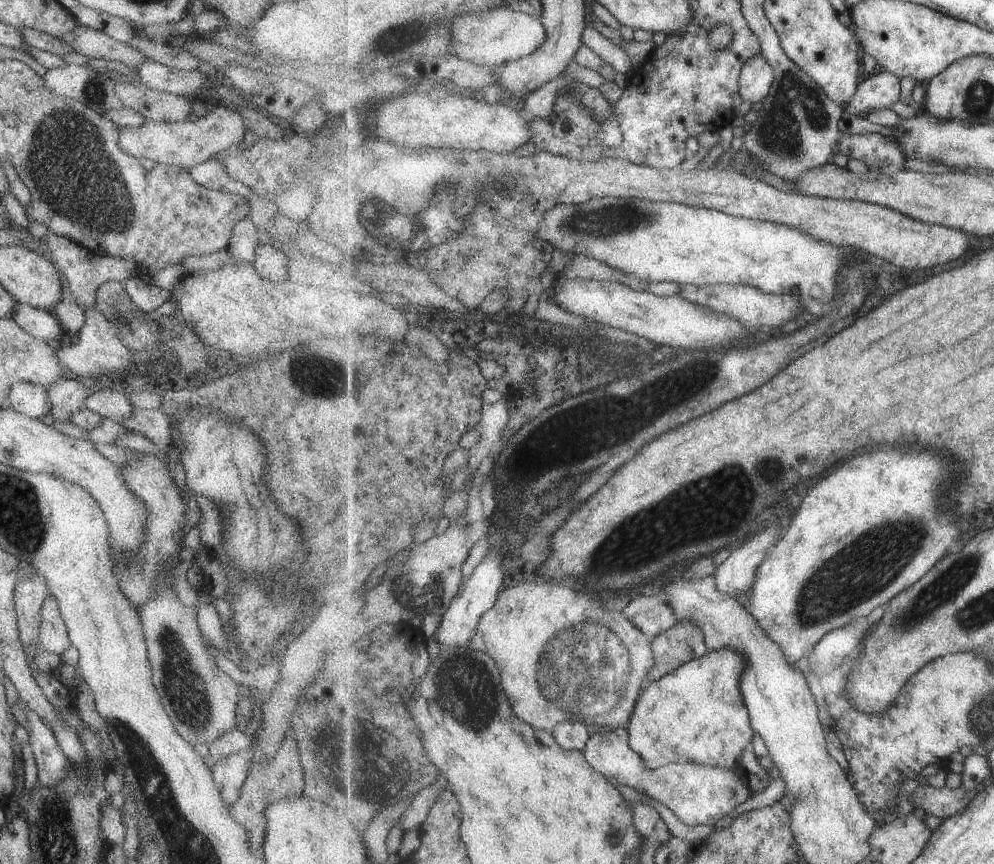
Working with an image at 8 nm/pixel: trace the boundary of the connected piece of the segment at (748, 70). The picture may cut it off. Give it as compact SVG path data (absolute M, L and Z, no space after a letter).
M759 52L742 68L739 85L741 98L745 102L758 105L771 92L773 82L775 82L775 70L767 62L763 52Z

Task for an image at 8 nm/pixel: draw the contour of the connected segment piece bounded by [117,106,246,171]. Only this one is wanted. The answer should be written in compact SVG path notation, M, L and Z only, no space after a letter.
M231 106L211 109L207 116L197 118L193 122L190 119L171 123L146 120L141 126L118 129L119 150L123 150L127 156L144 158L186 171L205 162L215 154L238 145L243 140L243 134L246 131L241 115Z

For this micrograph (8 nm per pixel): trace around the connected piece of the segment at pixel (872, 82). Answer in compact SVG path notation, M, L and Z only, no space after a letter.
M884 70L858 84L857 90L844 107L853 116L863 117L873 110L888 109L901 98L901 78Z

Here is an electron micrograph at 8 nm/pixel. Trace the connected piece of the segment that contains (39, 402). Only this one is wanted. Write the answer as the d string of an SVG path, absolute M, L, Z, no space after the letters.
M15 382L8 392L9 407L31 418L42 419L50 411L49 396L45 386L31 382Z

